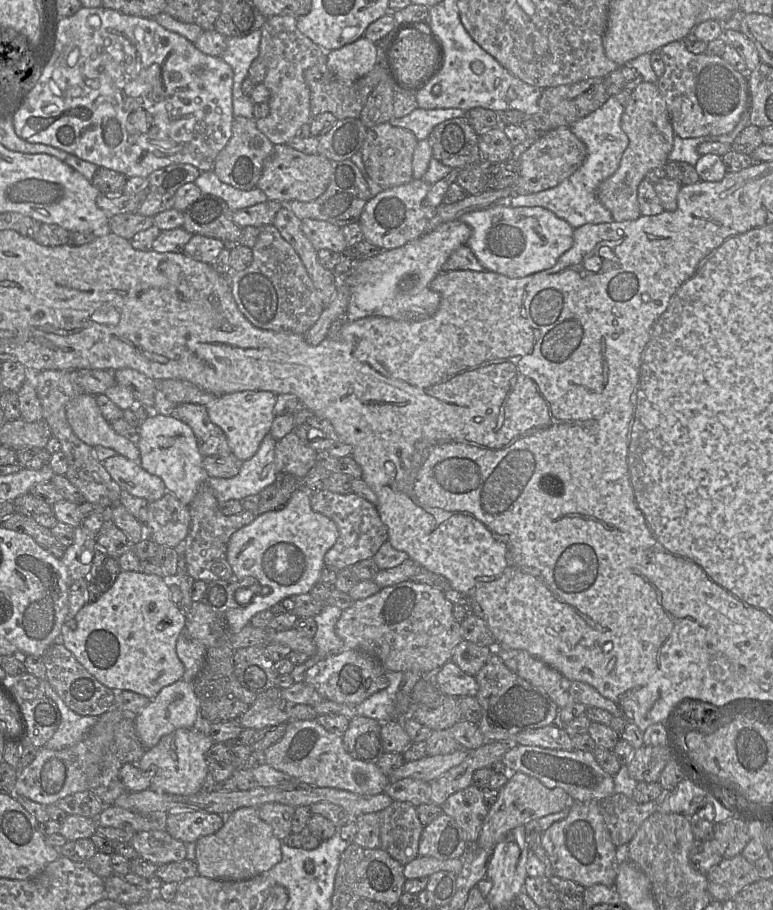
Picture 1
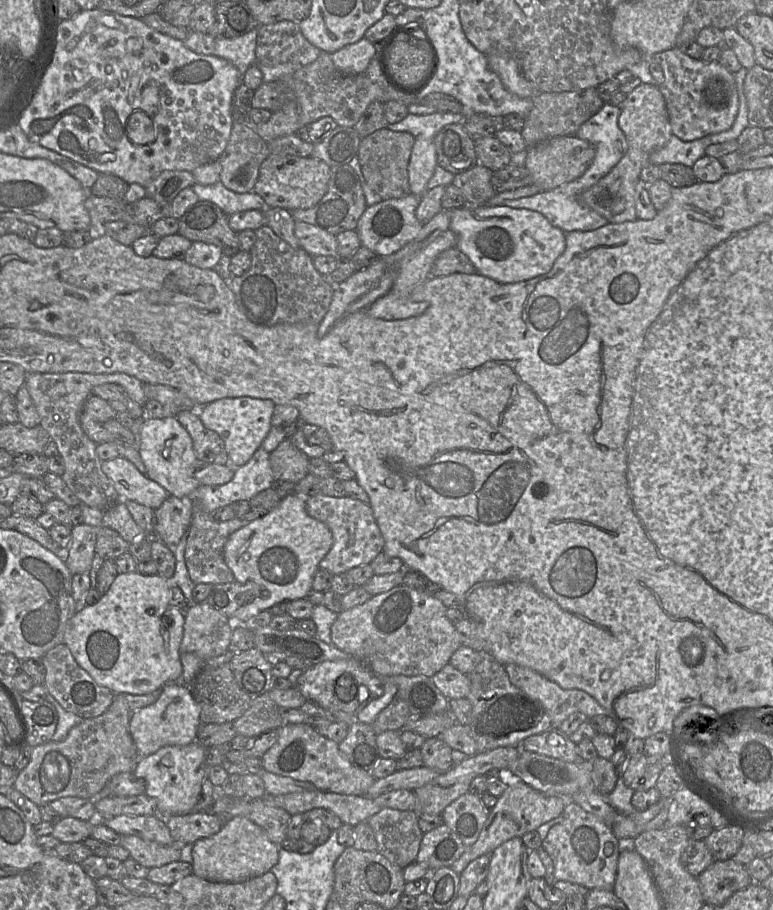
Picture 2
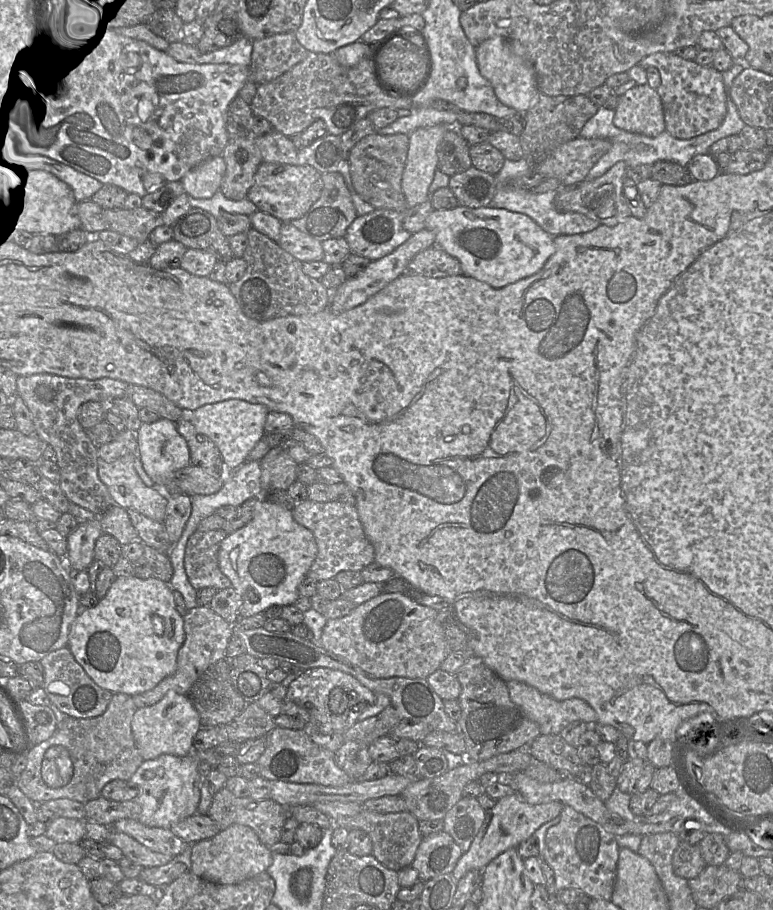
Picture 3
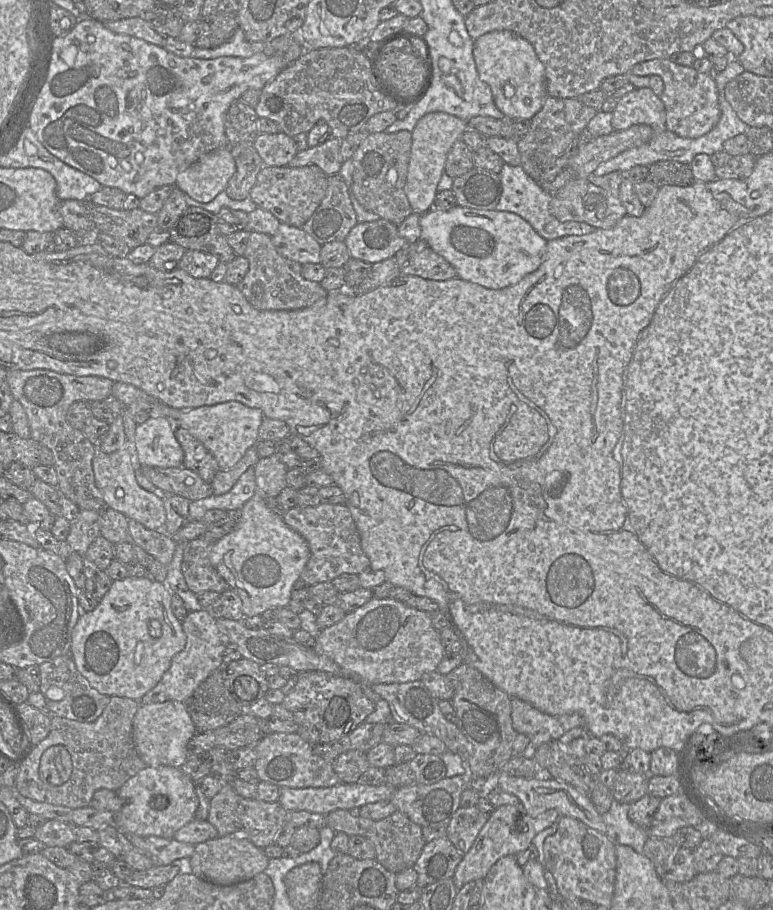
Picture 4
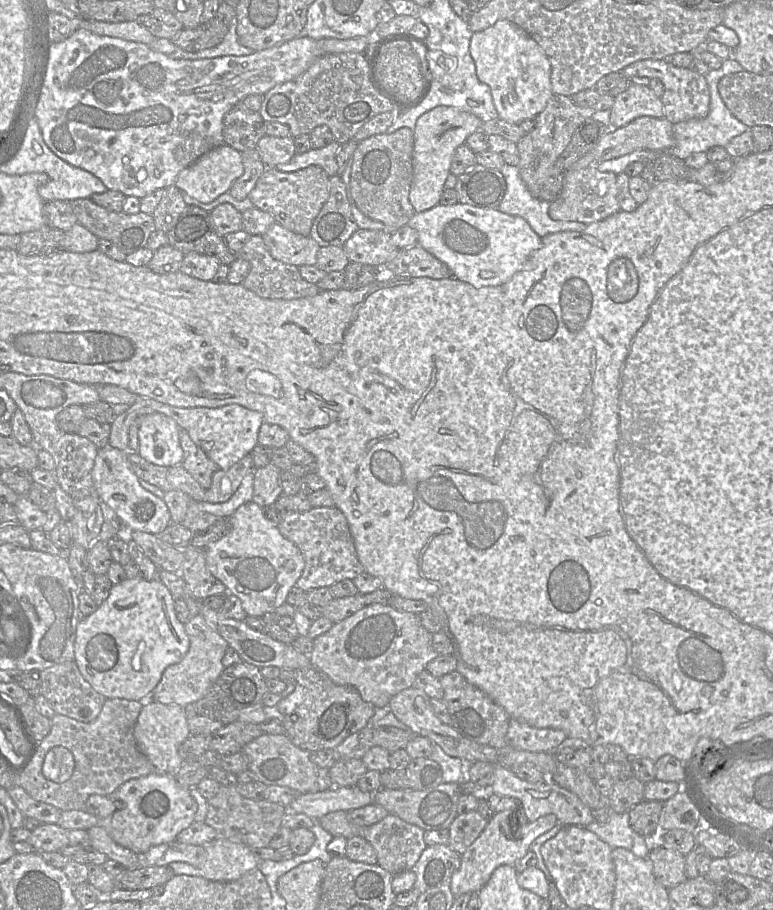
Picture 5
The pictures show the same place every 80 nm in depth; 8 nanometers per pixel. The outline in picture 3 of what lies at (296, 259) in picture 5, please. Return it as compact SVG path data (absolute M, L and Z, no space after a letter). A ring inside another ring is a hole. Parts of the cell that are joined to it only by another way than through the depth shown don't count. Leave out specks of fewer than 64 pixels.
M292 223L282 224L278 244L302 263L324 261L322 242L302 232Z

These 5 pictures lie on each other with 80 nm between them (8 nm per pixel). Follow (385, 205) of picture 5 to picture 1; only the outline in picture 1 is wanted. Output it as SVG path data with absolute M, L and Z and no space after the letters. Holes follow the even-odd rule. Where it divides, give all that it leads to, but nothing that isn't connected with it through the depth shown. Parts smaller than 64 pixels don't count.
M385 122L368 129L361 148L364 166L369 177L383 190L407 184L413 180L412 160L418 140L408 130Z

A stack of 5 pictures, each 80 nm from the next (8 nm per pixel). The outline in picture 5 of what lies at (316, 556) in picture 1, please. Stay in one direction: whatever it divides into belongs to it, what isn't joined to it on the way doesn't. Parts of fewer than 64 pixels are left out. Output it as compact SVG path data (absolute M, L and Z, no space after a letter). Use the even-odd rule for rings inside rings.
M253 501L239 506L228 518L228 530L218 540L205 547L206 567L208 571L233 594L241 600L248 616L262 617L286 602L290 589L296 584L305 567L300 550L279 531L278 525L267 519L264 509Z

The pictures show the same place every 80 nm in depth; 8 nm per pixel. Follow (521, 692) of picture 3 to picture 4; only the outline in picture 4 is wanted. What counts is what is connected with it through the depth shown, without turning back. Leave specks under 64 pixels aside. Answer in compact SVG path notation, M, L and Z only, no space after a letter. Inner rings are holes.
M511 697L510 702L513 728L529 737L530 750L549 741L558 741L571 729L584 726L584 720L578 713L553 716L517 697Z

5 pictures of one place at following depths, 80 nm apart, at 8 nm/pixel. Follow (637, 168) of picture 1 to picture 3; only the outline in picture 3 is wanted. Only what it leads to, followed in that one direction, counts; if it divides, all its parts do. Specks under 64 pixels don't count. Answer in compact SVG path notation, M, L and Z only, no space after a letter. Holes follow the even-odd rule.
M636 85L619 97L613 122L627 132L656 137L665 131L664 109L656 89ZM619 161L598 178L585 179L572 186L561 186L557 190L554 200L555 208L560 212L581 213L597 221L600 225L616 225L631 215L623 193L624 179L628 170L629 167L626 162Z

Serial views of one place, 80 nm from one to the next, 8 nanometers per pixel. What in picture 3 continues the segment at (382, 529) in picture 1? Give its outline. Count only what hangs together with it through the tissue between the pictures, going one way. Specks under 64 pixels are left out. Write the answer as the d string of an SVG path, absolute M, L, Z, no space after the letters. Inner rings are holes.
M306 499L292 508L294 520L309 529L317 544L317 555L307 577L316 582L334 578L341 571L361 571L375 561L374 547L365 535L355 505L338 501Z

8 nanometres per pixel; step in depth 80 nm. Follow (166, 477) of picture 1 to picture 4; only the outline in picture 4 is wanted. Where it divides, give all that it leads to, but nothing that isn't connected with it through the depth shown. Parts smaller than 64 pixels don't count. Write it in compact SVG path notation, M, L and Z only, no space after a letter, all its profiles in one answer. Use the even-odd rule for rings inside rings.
M150 417L137 425L132 449L135 460L143 466L179 467L183 465L184 451L175 437L174 424L167 417Z

